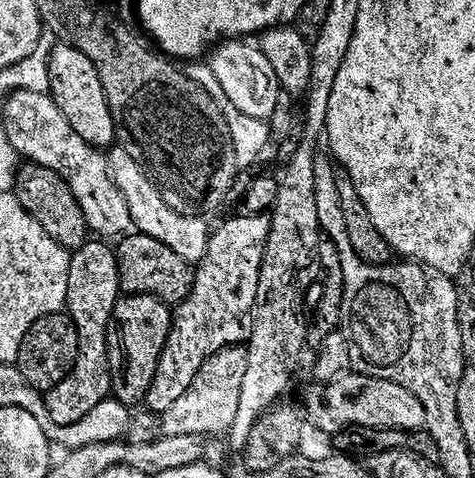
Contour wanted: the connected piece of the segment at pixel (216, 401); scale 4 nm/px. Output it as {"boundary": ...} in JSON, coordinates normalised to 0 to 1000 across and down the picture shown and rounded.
{"boundary":[[[486,728],[467,734],[434,757],[421,774],[404,812],[345,870],[345,883],[360,910],[425,912],[474,910],[493,893],[497,862],[505,856],[505,820],[514,814],[520,734]]]}

